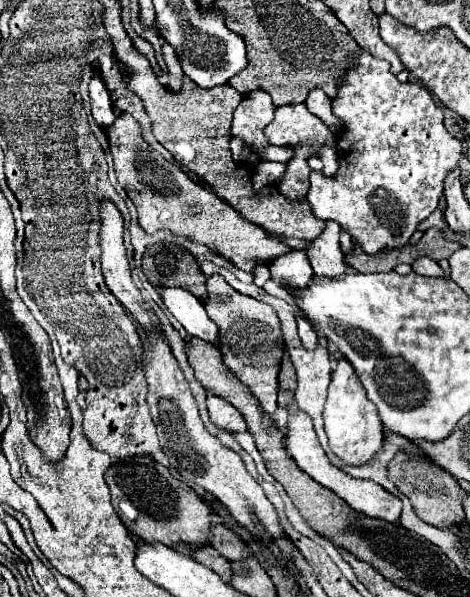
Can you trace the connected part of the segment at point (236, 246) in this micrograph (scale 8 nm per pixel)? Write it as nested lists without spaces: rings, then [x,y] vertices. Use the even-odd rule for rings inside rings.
[[[119,114],[107,130],[109,150],[113,154],[119,184],[133,200],[139,212],[139,224],[145,232],[169,228],[177,236],[187,236],[195,242],[207,244],[213,252],[223,254],[239,270],[253,272],[259,264],[269,264],[273,258],[291,250],[279,238],[269,236],[263,228],[243,220],[225,200],[215,192],[193,182],[179,166],[167,162],[141,136],[141,126],[131,114]]]

